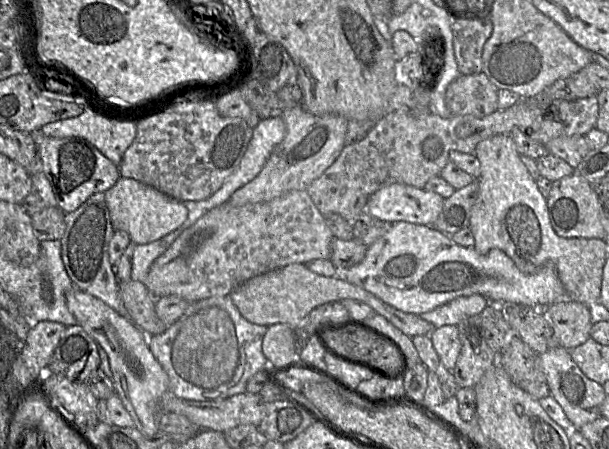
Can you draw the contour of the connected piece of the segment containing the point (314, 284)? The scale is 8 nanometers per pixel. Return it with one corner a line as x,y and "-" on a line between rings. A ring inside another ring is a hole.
292,263
254,276
234,288
229,297
241,315
250,323
257,325
270,326
281,323
295,329
304,322
310,312
317,306
332,301
353,299
367,304
376,314
383,316
402,333
411,338
417,335
429,336
434,330
434,326
423,320
419,315
399,311
365,289
337,276
325,277
318,275
302,263

